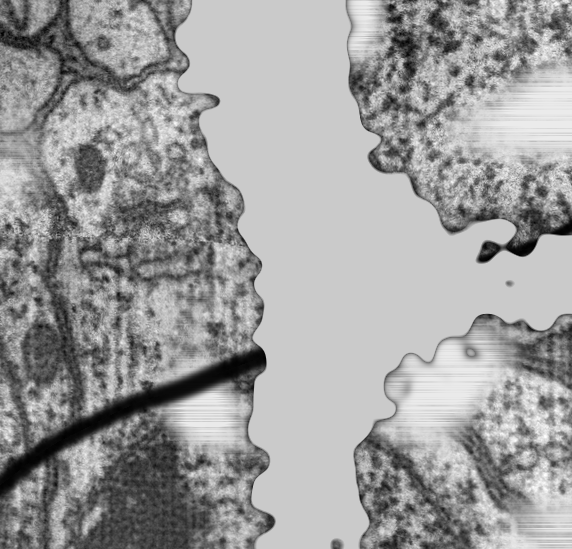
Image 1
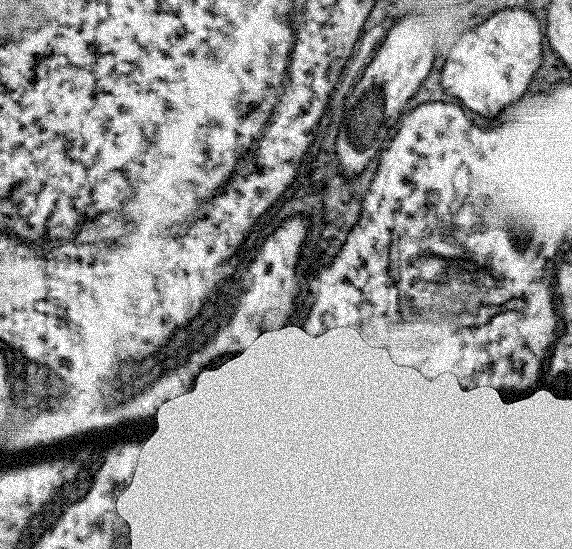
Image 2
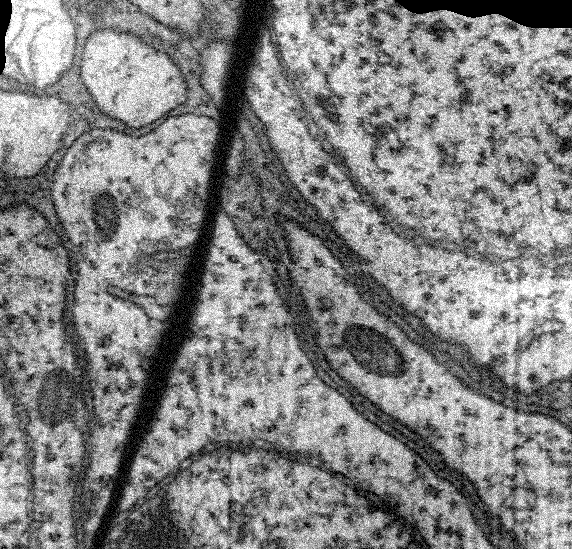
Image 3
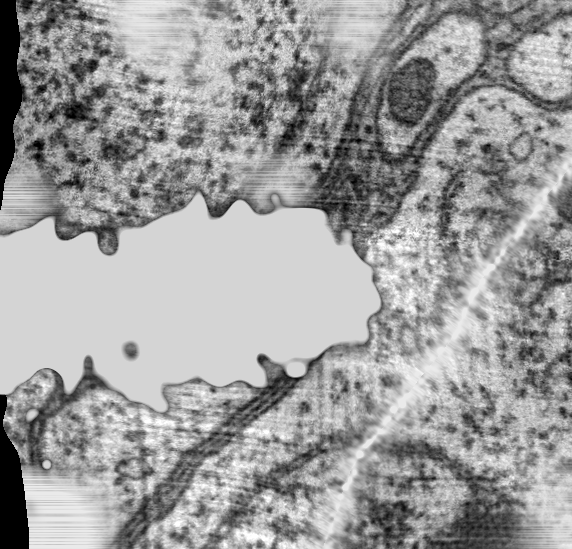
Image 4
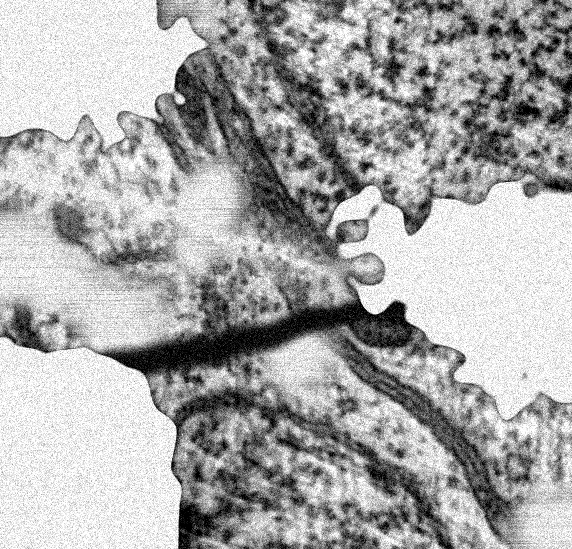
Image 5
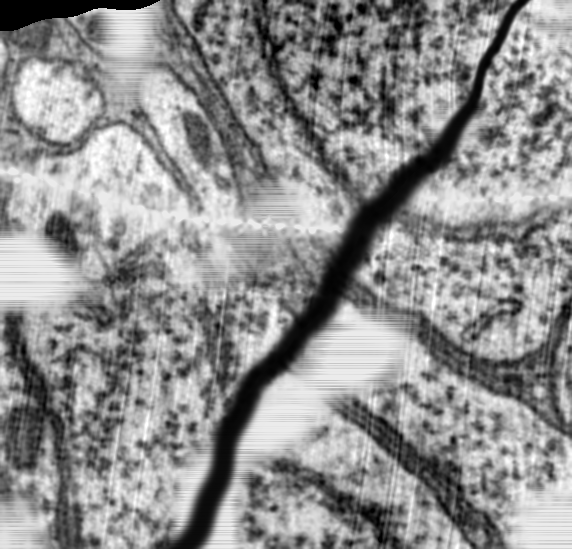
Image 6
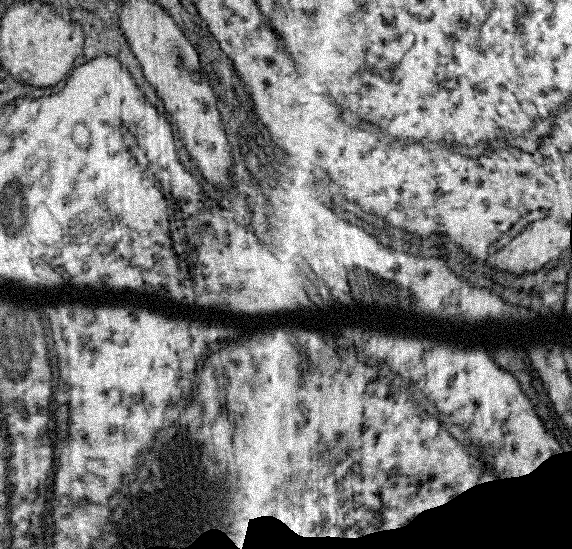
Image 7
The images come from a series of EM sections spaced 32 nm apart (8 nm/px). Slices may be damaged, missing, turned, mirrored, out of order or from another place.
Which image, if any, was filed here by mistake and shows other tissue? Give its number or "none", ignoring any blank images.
none

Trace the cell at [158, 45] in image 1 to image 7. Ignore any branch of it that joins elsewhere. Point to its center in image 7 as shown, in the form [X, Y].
[35, 42]

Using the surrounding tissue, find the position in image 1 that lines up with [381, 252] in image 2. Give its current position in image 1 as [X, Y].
[228, 210]

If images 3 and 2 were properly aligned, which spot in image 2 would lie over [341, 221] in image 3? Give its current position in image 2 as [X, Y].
[243, 215]

